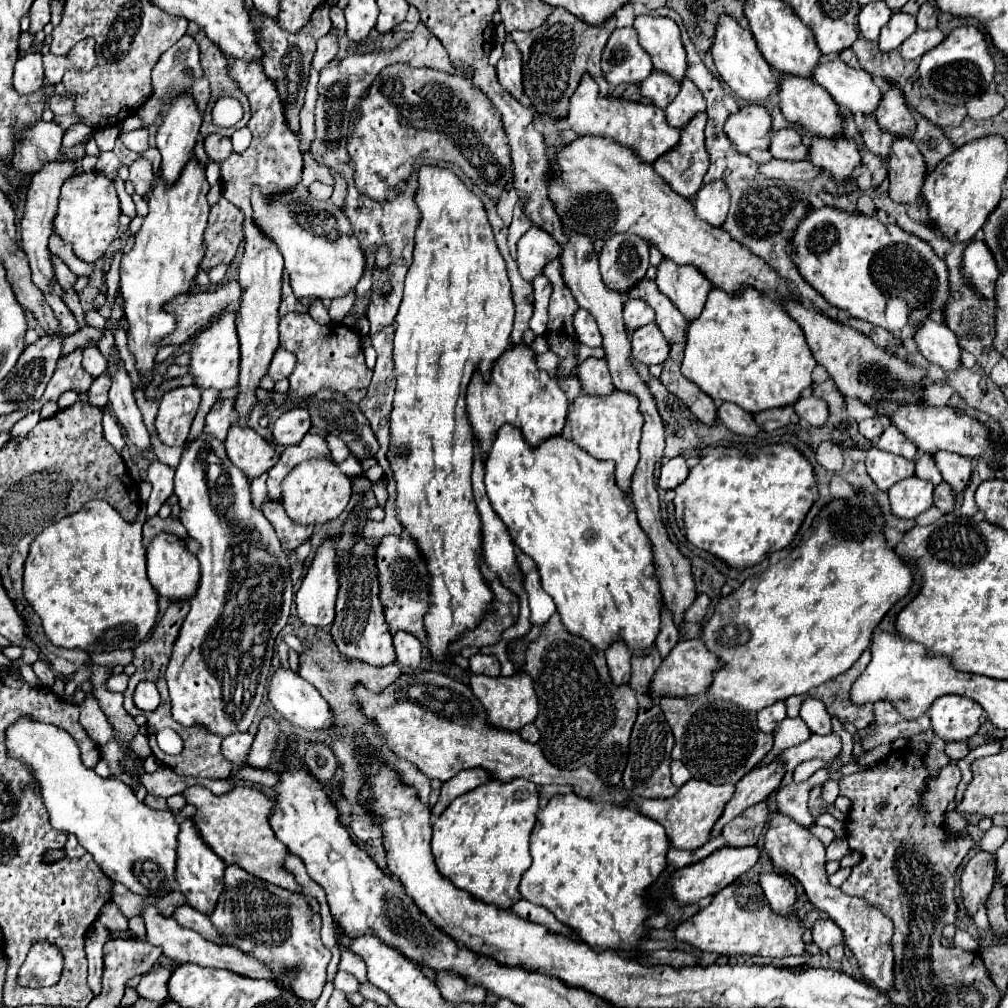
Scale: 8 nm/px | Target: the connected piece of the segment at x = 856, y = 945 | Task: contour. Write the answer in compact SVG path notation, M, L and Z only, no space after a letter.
M777 813L767 829L765 835L765 851L773 861L773 867L793 875L803 887L809 901L825 911L845 933L845 945L853 951L859 969L867 981L871 981L879 991L895 989L895 975L893 975L893 951L891 951L891 937L893 937L893 923L875 907L859 897L845 895L839 887L833 887L827 881L825 873L825 847L823 843L809 833L809 829L799 827L795 821L787 819L783 813Z

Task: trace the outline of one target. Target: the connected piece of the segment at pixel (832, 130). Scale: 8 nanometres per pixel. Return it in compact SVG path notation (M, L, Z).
M781 75L779 77L779 107L783 117L789 123L799 123L813 135L835 137L843 131L843 125L845 125L843 117L839 115L837 103L813 79L803 79L797 75Z

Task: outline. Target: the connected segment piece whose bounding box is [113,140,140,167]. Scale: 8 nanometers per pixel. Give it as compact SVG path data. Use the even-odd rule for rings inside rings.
M120 140L116 142L113 152L119 157L121 162L129 167L134 161L136 161L140 155L129 151Z

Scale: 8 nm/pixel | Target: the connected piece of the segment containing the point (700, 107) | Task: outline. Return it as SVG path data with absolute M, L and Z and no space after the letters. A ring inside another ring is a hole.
M683 79L681 91L677 93L675 101L665 109L665 117L671 127L683 129L697 113L703 113L703 111L705 111L705 103L703 103L701 91L695 87L695 83L691 83L689 79Z

